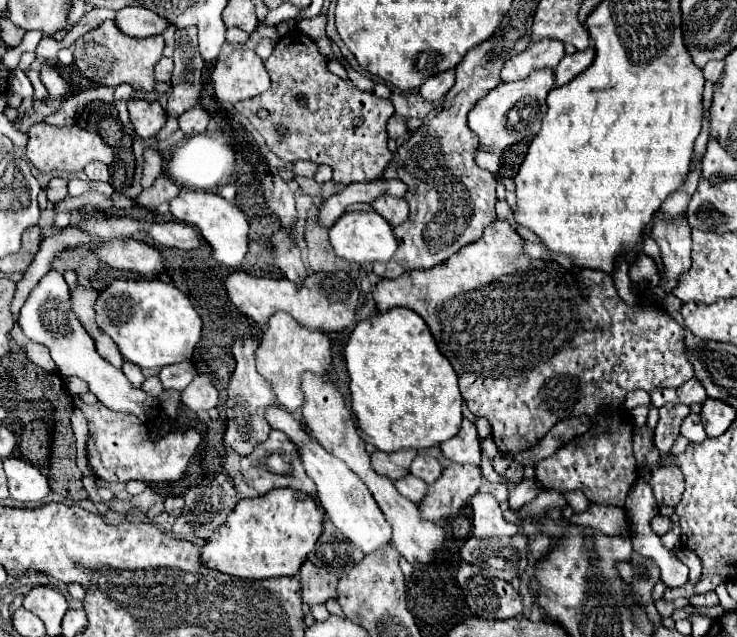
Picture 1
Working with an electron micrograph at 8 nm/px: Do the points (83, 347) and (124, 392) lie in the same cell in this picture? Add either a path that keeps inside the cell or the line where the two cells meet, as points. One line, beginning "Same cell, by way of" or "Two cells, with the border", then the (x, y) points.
Same cell, by way of (94, 377)

